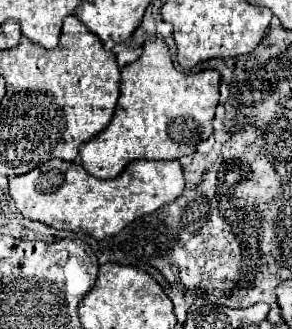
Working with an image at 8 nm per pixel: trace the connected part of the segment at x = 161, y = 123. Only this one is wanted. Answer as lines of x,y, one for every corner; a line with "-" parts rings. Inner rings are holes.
148,38
144,44
144,54
136,62
122,68
120,98
118,98
116,112
108,128
96,134
90,142
82,144
80,148
82,166
86,168
88,174
108,180
108,178
120,176
122,170
136,158
154,158
154,160
174,160
176,158
178,160
186,154
194,154
196,146
212,134
214,110
218,106
218,86
220,86
218,70
202,70
192,76
180,74
172,64
168,46
160,38

